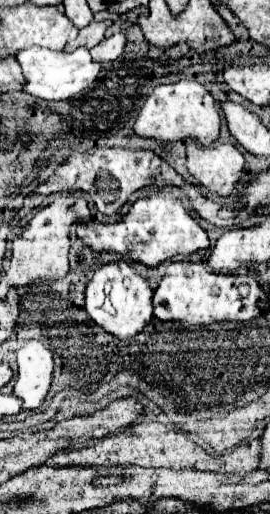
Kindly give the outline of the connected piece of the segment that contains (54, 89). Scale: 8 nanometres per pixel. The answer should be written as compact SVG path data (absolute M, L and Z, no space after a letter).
M30 47L18 53L18 63L22 65L24 77L26 77L26 93L48 99L48 101L64 101L70 99L72 95L80 93L86 89L100 73L100 63L92 61L90 53L86 47L76 49L74 53L64 53L64 51L50 51L44 47Z

